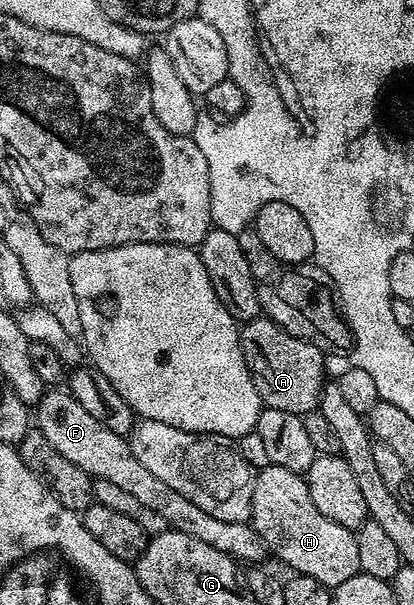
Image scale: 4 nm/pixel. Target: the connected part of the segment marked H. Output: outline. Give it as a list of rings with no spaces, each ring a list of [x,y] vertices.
[[[280,467],[262,468],[255,476],[249,522],[264,548],[270,554],[272,551],[285,566],[292,567],[292,572],[314,577],[321,585],[332,589],[339,587],[341,581],[349,581],[349,577],[360,574],[355,531],[317,513],[317,505],[313,505],[313,497],[309,497],[303,475]]]

